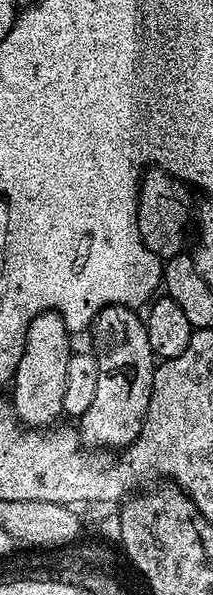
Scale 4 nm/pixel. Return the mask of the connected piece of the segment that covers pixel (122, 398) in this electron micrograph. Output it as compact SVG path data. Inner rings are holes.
M109 306L95 316L93 334L94 347L92 350L97 355L100 381L96 383L96 397L92 399L88 412L84 412L80 419L82 441L90 448L125 448L131 446L140 436L148 412L150 392L154 389L156 359L148 344L146 323L140 317L137 309L129 306Z

